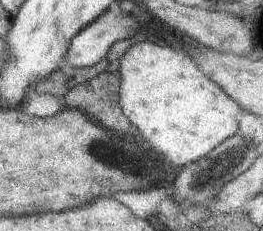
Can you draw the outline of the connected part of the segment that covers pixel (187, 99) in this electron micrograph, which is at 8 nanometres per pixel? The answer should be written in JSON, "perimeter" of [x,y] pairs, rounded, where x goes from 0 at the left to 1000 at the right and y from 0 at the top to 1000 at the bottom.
{"perimeter":[[[589,169],[502,190],[437,273],[471,498],[570,610],[578,645],[650,723],[764,693],[852,606],[897,584],[909,442],[890,437],[715,229]]]}

